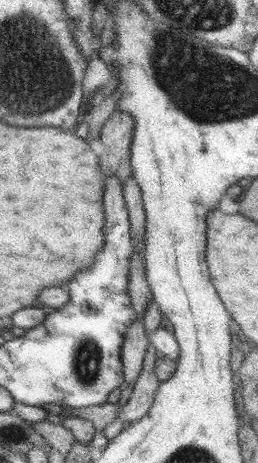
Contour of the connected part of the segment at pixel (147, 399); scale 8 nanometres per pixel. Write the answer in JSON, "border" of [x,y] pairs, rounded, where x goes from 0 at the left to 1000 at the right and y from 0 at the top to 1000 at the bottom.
{"border":[[[581,739],[558,771],[550,801],[516,827],[504,862],[469,877],[446,907],[395,929],[422,952],[434,952],[477,929],[473,916],[481,911],[531,909],[566,898],[574,886],[585,883],[620,829],[605,814],[605,793],[620,775],[605,765],[612,758]]]}

